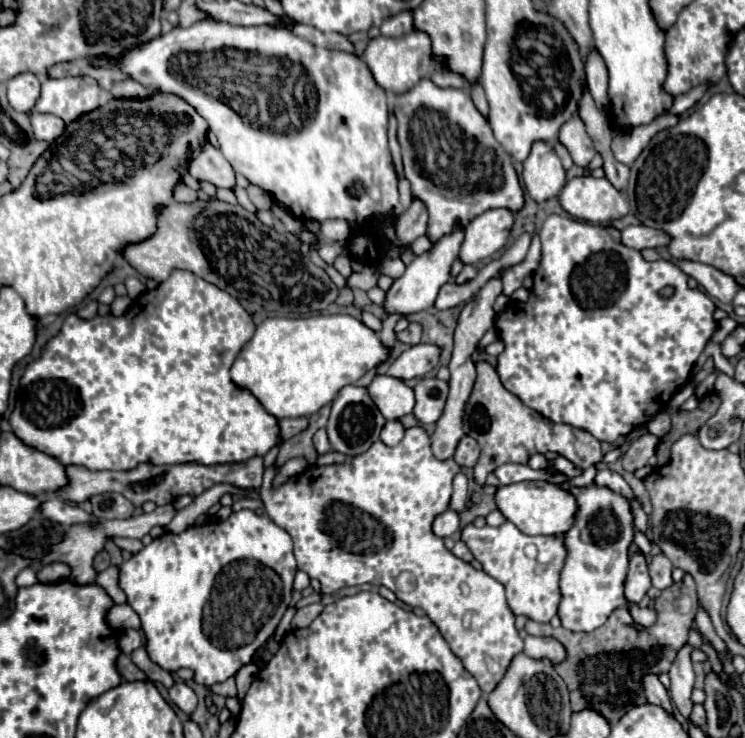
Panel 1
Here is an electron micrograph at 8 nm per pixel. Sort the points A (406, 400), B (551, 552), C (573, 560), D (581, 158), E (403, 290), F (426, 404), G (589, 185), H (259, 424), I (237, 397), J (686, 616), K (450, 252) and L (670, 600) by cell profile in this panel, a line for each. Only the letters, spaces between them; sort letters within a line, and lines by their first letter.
A
B
C
D
E K
F
G
H I
J L

